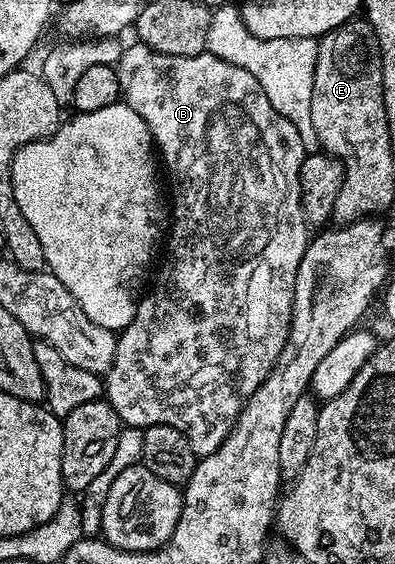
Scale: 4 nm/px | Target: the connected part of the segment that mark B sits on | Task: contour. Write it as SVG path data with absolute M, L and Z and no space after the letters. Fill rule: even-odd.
M128 45L124 49L117 63L119 93L122 101L145 120L151 133L152 143L161 155L162 165L163 162L167 165L167 174L171 177L171 198L175 201L175 219L171 222L171 239L167 242L167 259L164 260L163 267L159 270L159 279L156 280L155 287L148 294L146 291L138 299L133 320L124 330L118 331L115 359L105 375L105 398L117 412L119 421L124 427L146 428L157 424L172 426L185 436L185 440L189 440L189 448L193 448L195 455L202 456L217 452L217 448L221 448L221 444L230 436L231 429L235 426L235 419L243 411L243 405L247 403L249 396L253 396L253 392L257 392L259 385L267 379L269 372L275 367L276 360L281 356L281 348L285 348L285 340L289 336L291 327L291 309L295 295L297 268L301 264L301 256L307 247L309 232L283 232L283 238L275 236L275 240L267 246L263 260L249 268L239 270L239 268L233 268L233 264L225 260L225 258L229 258L231 208L239 208L239 200L247 200L247 192L251 192L251 188L255 188L255 182L265 180L265 178L257 178L257 176L275 176L275 172L279 170L273 162L271 150L269 150L265 136L263 136L261 128L257 126L257 122L283 122L287 117L282 112L275 110L273 104L269 104L269 96L265 96L265 92L259 87L257 80L253 76L249 76L249 72L245 72L245 68L229 64L206 52L197 56L163 55L145 45L134 45ZM237 294L243 298L239 312L237 312Z

